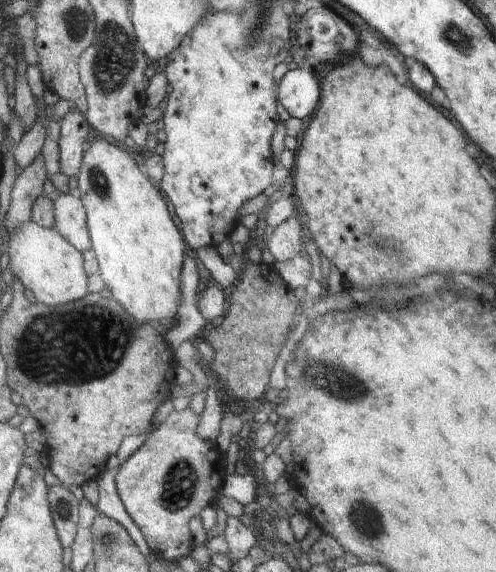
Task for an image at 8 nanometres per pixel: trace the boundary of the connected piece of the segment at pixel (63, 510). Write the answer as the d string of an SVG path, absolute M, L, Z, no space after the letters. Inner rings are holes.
M59 482L51 486L50 506L54 524L59 524L58 536L63 536L63 544L71 547L77 538L81 520L81 499L75 497L69 488Z

